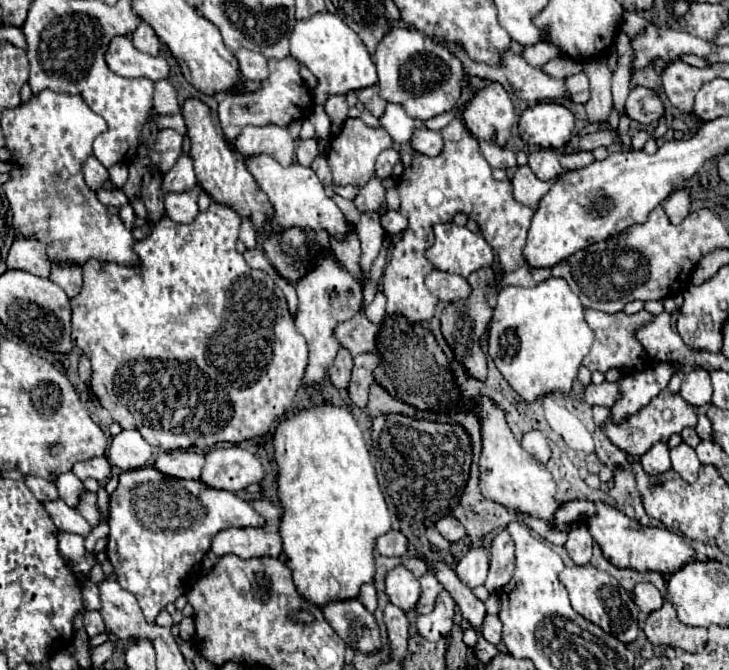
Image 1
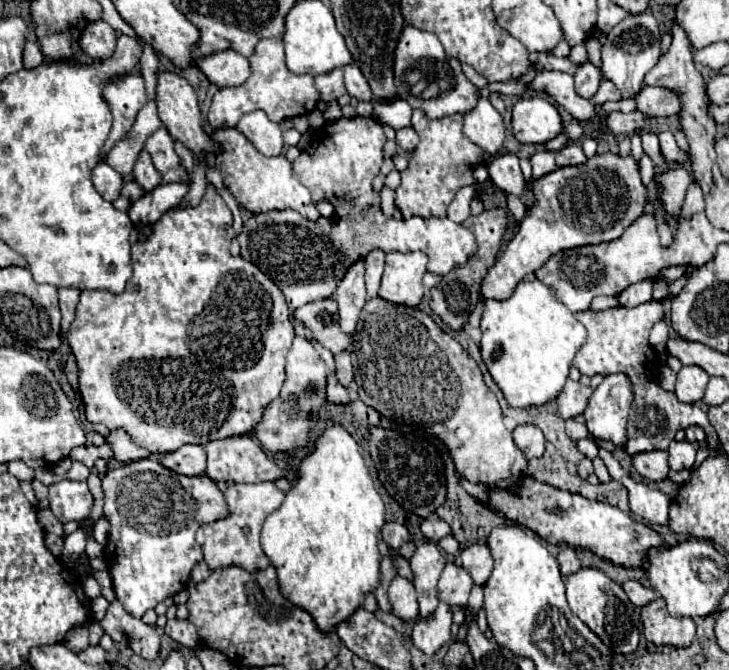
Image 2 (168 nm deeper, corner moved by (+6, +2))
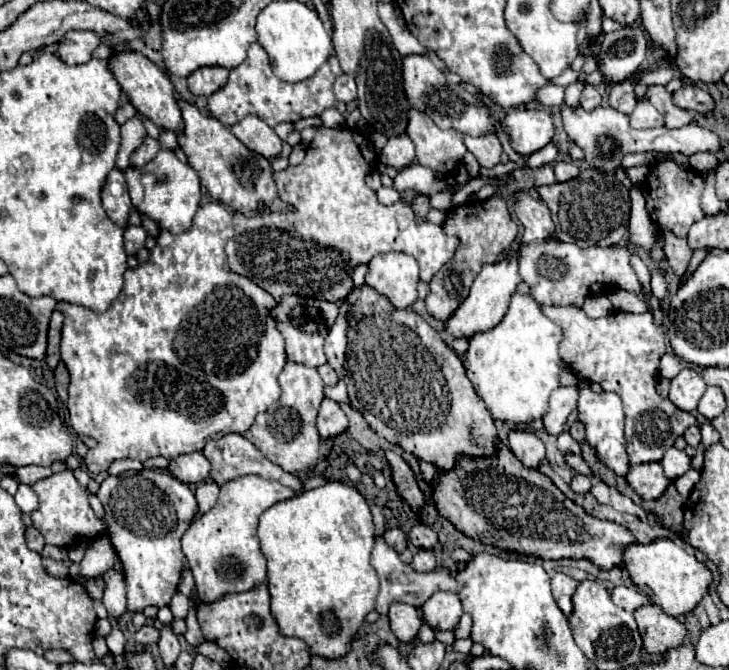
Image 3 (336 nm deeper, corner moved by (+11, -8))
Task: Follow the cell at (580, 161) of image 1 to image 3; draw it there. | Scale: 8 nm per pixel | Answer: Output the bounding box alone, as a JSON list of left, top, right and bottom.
[554,162,580,182]

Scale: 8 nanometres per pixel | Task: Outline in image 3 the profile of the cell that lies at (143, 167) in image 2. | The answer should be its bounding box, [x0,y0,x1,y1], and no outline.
[130,136,160,166]

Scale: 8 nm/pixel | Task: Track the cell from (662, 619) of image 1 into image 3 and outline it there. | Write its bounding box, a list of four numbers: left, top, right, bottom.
[634,604,686,654]

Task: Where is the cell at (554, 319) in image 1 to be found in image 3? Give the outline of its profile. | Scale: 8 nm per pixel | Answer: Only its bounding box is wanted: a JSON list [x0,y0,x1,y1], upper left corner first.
[466,294,564,424]

